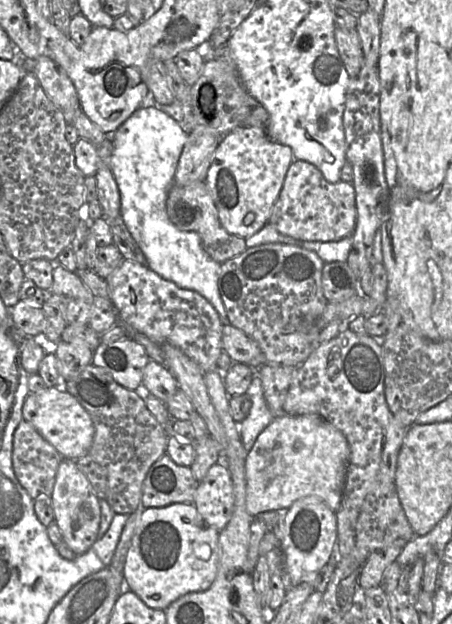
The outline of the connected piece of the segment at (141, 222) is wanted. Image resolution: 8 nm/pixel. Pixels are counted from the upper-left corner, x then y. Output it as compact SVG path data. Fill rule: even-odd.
M140 107L111 135L113 153L109 166L120 192L121 216L144 253L147 266L177 286L202 295L213 305L223 325L229 325L218 285L221 264L205 252L197 232L179 230L167 214L168 192L188 135L159 107Z

